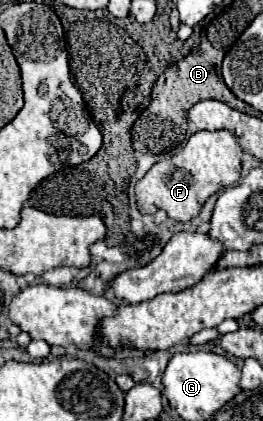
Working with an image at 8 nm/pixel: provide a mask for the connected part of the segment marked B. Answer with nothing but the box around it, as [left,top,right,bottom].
[132,37,246,153]

